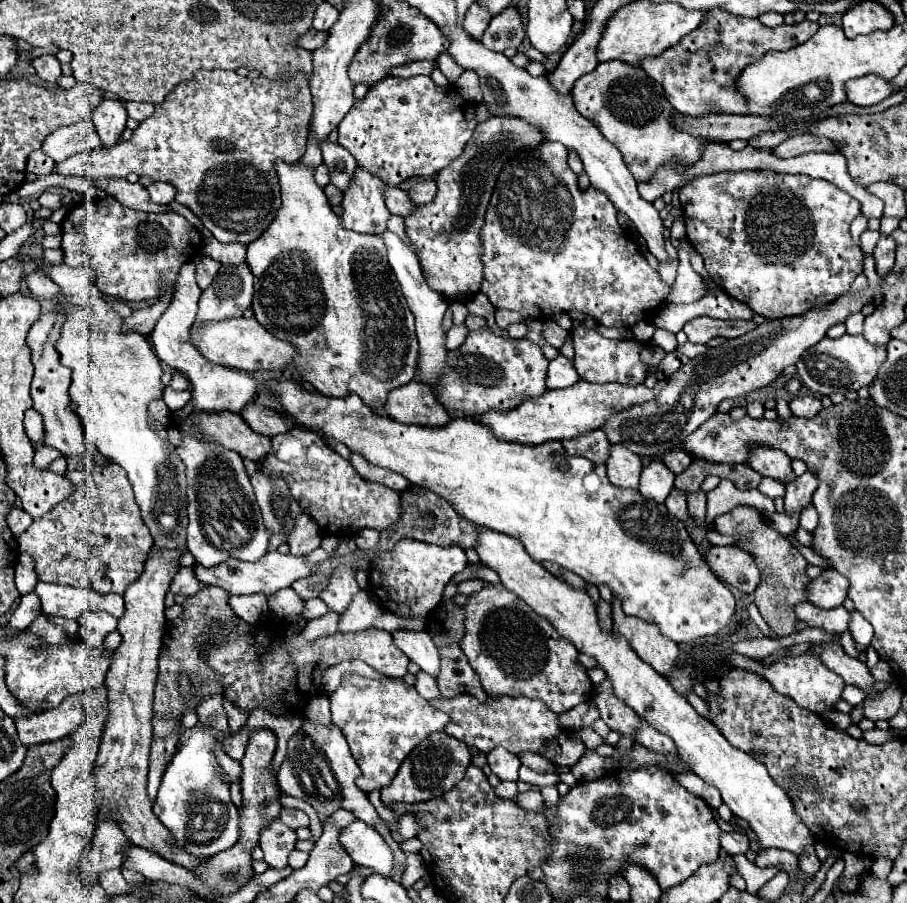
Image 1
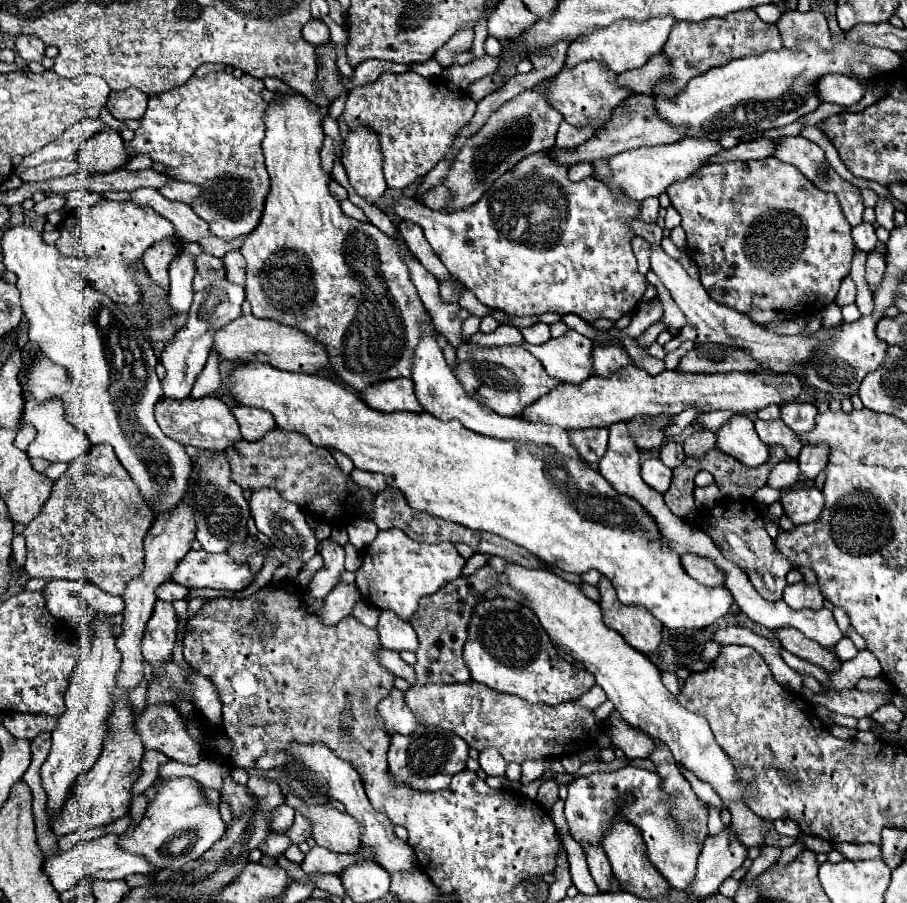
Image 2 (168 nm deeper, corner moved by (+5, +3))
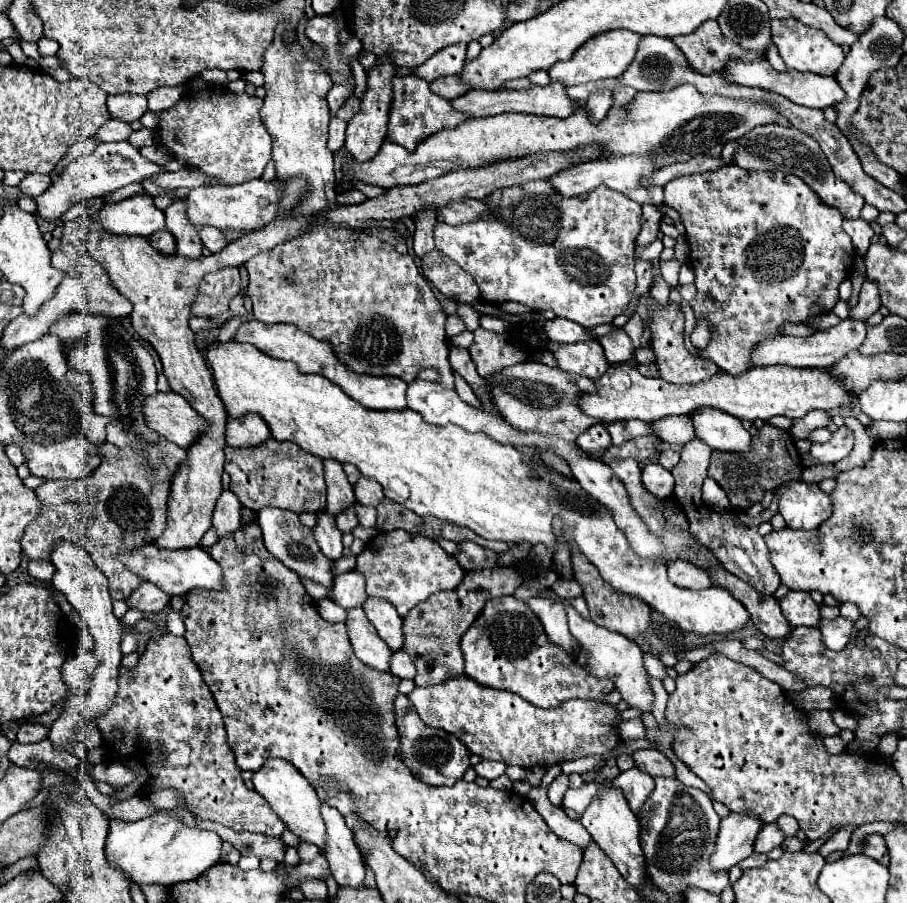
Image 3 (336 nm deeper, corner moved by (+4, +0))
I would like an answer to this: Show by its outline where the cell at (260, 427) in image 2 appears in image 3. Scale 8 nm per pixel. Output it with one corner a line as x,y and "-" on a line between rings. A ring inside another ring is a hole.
257,413
227,421
227,445
231,447
255,447
269,439
269,435
269,427

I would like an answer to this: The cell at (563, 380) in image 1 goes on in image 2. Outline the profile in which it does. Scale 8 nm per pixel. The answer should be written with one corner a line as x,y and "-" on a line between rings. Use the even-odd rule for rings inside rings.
572,328
564,336
556,340
552,338
546,344
532,346
524,342
522,346
542,362
548,376
560,382
580,384
592,374
592,340

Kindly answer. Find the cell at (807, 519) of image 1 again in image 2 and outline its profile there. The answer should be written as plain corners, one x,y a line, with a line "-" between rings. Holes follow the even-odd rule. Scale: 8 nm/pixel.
802,488
796,492
786,492
782,496
784,514
798,526
812,522
820,516
820,510
824,506
824,496
816,488

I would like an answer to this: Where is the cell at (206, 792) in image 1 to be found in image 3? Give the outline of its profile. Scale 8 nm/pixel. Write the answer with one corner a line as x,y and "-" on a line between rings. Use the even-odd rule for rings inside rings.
157,813
135,823
111,819
105,855
113,867
121,869
125,877
137,885
157,883
171,887
181,881
193,881
215,865
221,857
221,839
217,833
187,827
169,813

